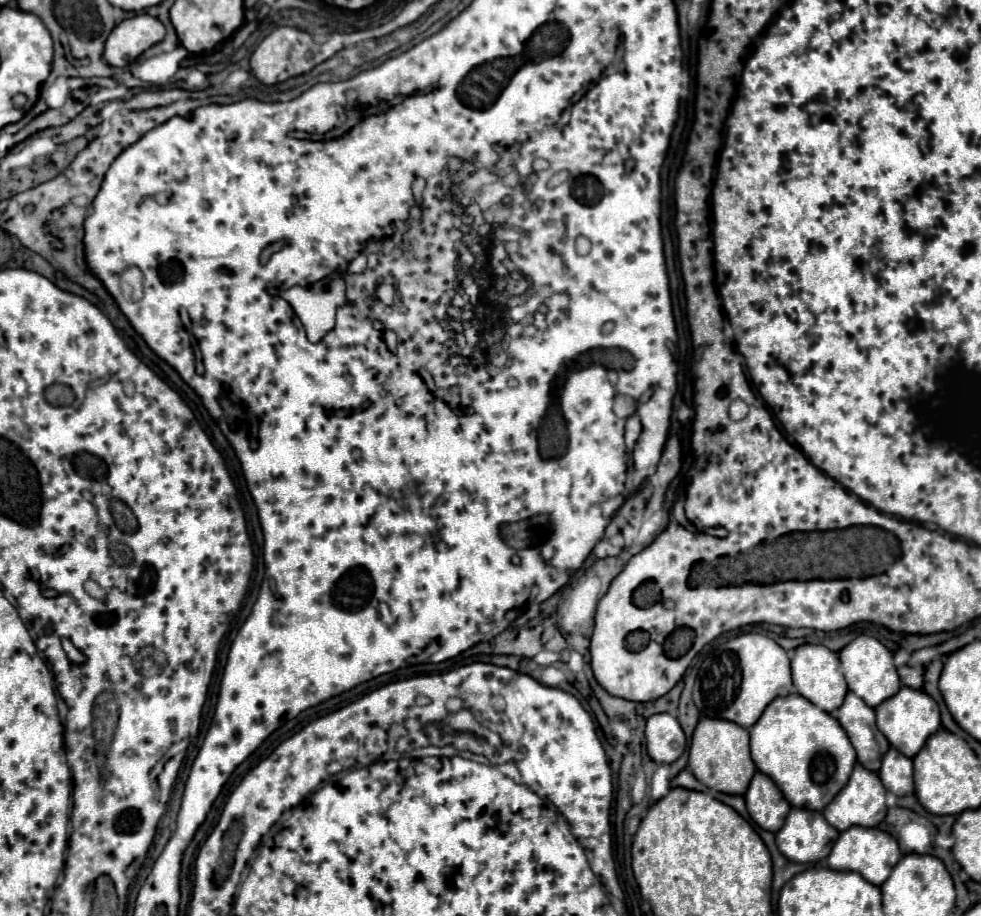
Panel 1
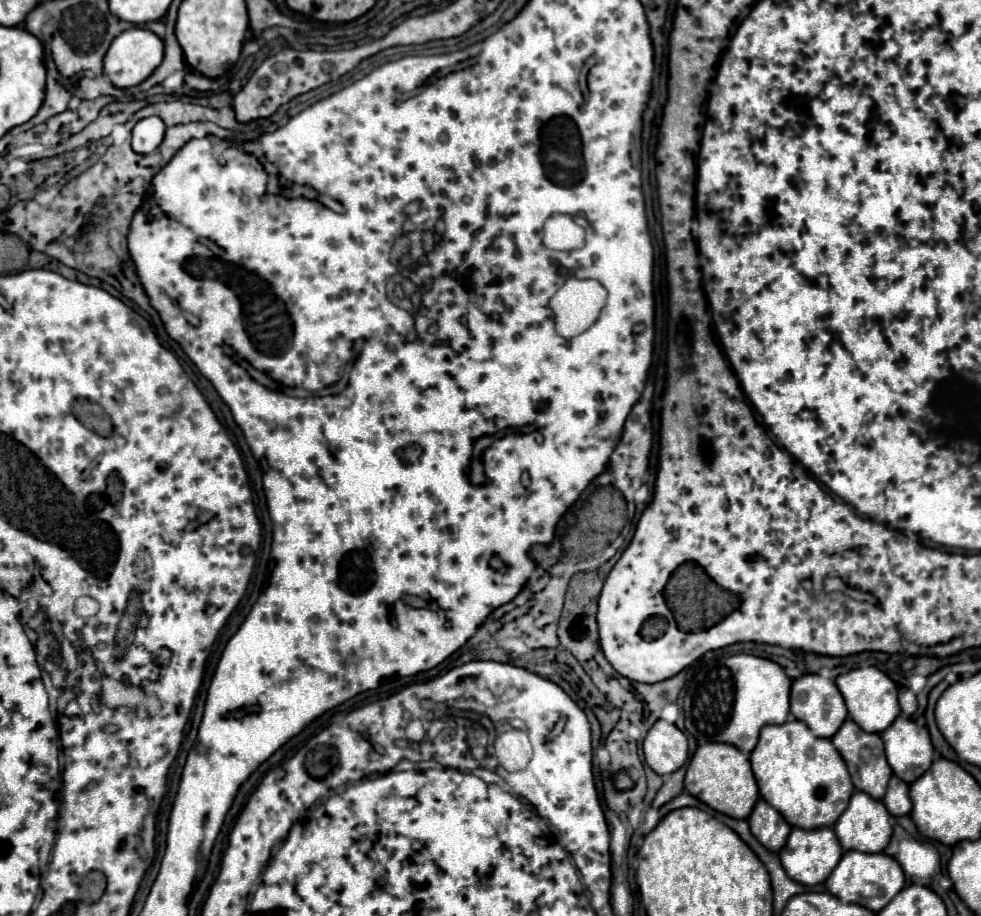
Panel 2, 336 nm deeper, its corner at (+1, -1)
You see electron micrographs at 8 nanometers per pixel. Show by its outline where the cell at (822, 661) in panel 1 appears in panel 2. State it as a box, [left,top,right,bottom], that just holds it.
[791,675,847,739]

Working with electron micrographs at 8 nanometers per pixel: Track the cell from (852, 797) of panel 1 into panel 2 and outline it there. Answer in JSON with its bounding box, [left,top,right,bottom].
[833,791,891,853]

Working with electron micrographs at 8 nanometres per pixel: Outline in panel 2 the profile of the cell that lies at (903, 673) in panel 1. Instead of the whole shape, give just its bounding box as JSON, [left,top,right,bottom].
[899,687,917,717]

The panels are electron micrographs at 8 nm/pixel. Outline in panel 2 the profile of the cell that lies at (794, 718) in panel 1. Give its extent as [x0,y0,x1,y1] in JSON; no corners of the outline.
[749,719,853,827]

